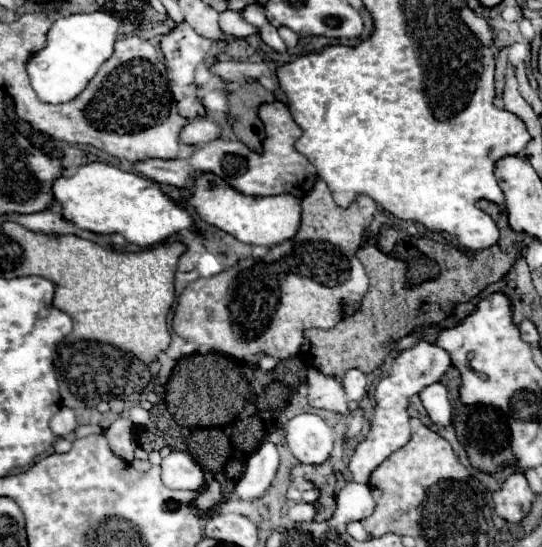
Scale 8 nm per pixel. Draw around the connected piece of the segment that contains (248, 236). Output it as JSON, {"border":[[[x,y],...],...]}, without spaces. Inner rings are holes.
{"border":[[[205,173],[195,179],[195,189],[191,193],[189,205],[195,207],[199,217],[209,225],[223,229],[241,243],[247,245],[265,245],[273,247],[283,241],[289,241],[301,225],[301,201],[293,195],[275,195],[275,197],[249,197],[235,193],[219,177]]]}

